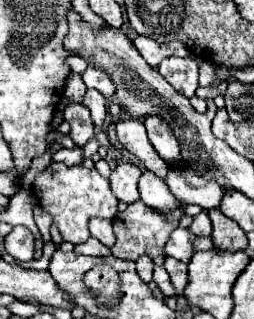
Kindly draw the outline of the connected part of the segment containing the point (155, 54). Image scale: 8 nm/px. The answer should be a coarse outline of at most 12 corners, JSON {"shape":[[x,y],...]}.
{"shape":[[136,37],[134,45],[150,67],[166,57],[190,57],[182,43],[158,45]]}

